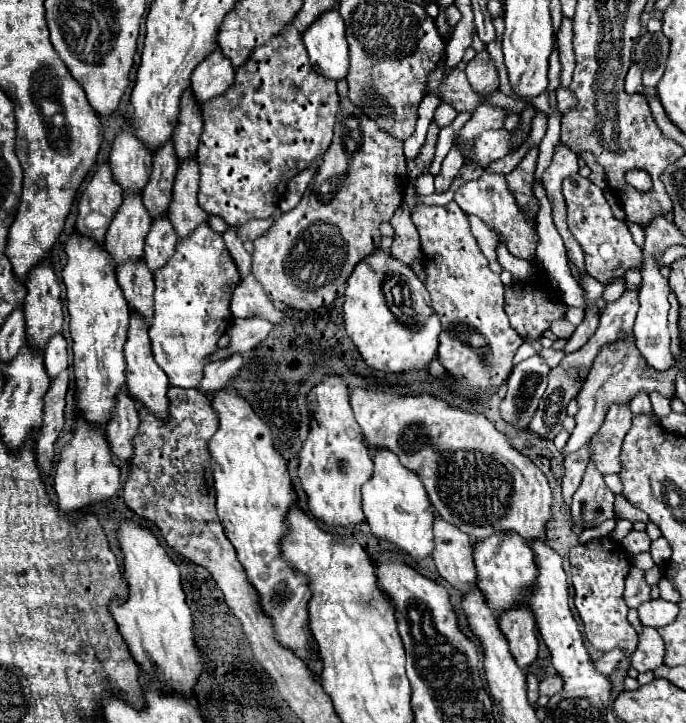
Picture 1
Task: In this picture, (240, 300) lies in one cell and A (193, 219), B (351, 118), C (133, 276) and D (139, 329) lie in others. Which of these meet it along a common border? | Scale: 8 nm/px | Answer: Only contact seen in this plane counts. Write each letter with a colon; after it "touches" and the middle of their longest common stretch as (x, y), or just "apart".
A: apart
B: touches (262, 287)
C: apart
D: apart

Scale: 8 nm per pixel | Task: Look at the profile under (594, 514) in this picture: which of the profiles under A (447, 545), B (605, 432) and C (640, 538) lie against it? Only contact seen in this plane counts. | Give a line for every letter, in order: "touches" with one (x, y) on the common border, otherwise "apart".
A: apart
B: touches (596, 467)
C: apart

